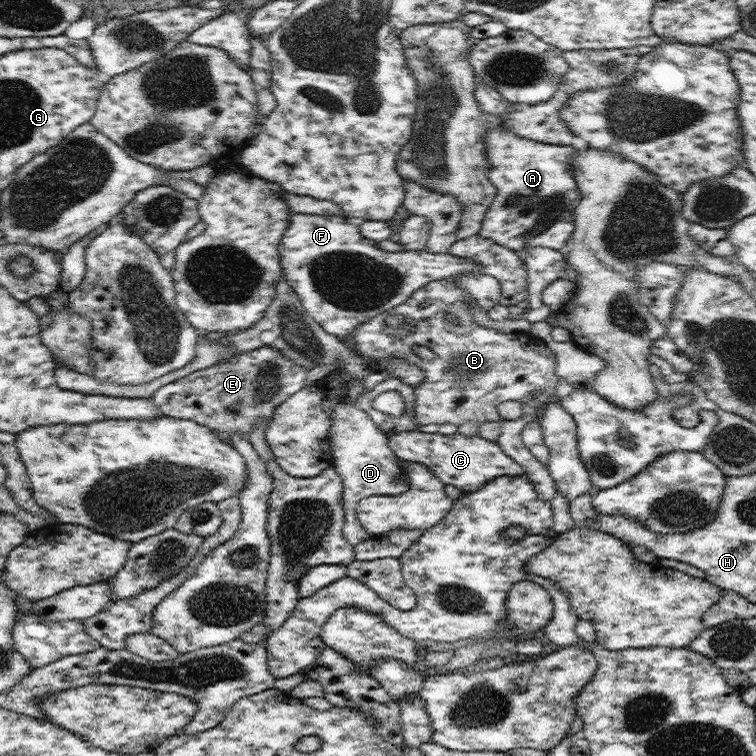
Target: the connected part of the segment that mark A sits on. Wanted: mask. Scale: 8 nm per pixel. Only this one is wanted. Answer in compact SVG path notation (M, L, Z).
M502 126L488 131L485 143L491 162L487 177L495 186L496 196L486 211L479 235L515 252L535 246L565 251L571 242L575 208L581 199L571 167L577 149L530 140Z

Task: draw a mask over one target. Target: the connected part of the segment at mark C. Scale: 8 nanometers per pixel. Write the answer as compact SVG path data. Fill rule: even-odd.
M418 430L403 431L390 436L388 444L402 461L414 461L429 466L445 485L452 484L464 494L480 490L496 477L522 476L524 473L522 466L510 458L497 442L488 441L479 435L468 438L459 433L448 436L425 434Z

